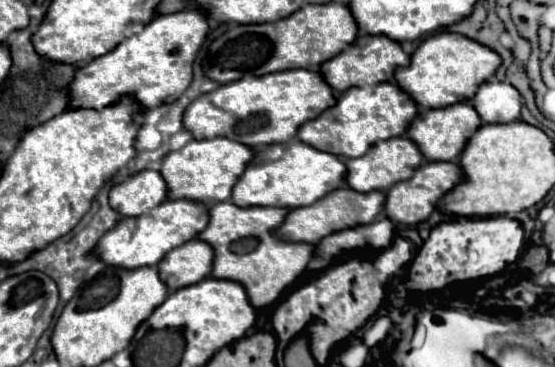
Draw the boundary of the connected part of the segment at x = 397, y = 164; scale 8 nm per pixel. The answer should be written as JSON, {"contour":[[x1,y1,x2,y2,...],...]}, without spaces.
{"contour":[[393,138,393,140,383,140,381,144,375,144,373,148,369,148,369,152,361,158,353,158,347,160,347,168,349,168,349,186,357,192,371,192,371,190,389,190,393,184,409,180,409,176,413,176,413,172,421,166,423,162,423,154,419,150,419,146,411,140,411,138]]}

